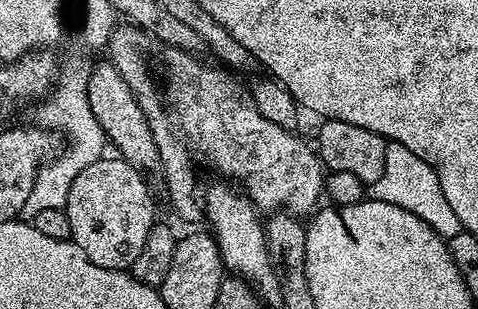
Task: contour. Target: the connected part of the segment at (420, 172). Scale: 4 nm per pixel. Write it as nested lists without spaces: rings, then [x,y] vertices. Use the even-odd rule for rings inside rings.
[[[387,142],[384,153],[384,177],[380,181],[369,184],[369,194],[380,201],[388,201],[388,205],[400,205],[400,209],[408,209],[420,221],[424,221],[442,239],[449,241],[462,231],[460,217],[456,217],[452,205],[444,198],[444,189],[440,189],[440,177],[412,149],[404,149],[404,145]]]

